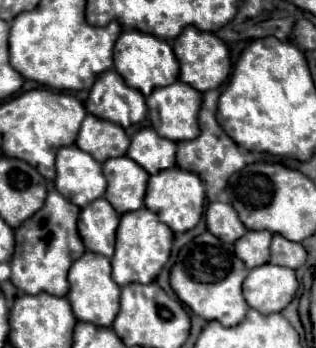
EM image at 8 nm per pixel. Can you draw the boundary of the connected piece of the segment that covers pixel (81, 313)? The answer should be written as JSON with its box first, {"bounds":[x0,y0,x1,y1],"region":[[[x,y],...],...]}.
{"bounds":[67,251,121,327],"region":[[[87,251],[79,261],[73,263],[69,271],[69,283],[71,291],[67,299],[73,307],[75,317],[79,321],[87,321],[99,327],[111,327],[111,323],[119,313],[119,295],[121,295],[121,287],[111,279],[111,261],[103,255]]]}

